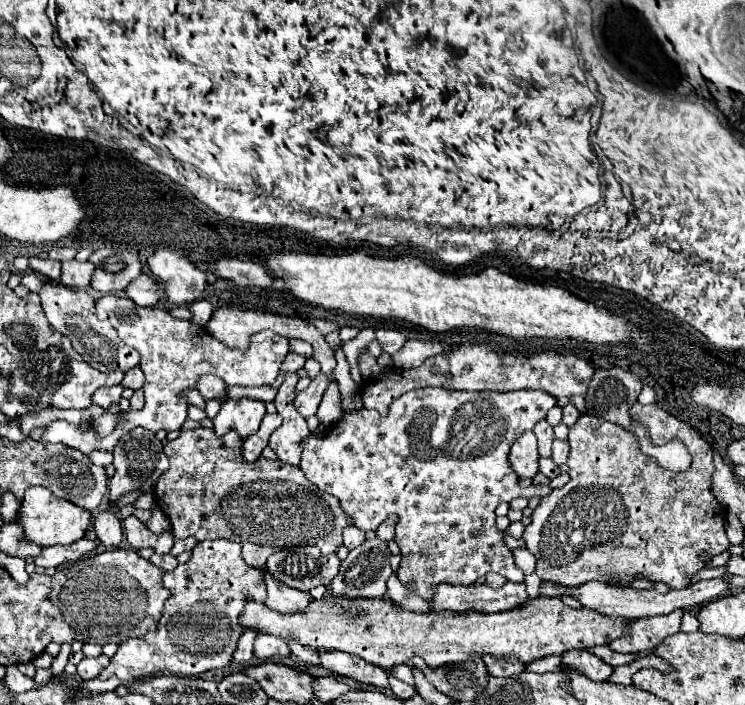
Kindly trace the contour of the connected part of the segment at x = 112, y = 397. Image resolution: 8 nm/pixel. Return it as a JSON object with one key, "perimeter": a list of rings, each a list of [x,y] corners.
{"perimeter":[[[111,385],[111,387],[101,387],[99,391],[95,391],[93,395],[93,403],[95,405],[101,405],[101,407],[107,407],[111,405],[113,401],[121,399],[121,393],[123,393],[123,385]]]}

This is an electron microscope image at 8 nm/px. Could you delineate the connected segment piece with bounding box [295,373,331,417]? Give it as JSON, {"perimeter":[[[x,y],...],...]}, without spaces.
{"perimeter":[[[319,373],[315,379],[311,379],[309,387],[295,397],[295,407],[303,417],[315,415],[315,411],[321,403],[321,397],[325,395],[325,389],[329,383],[331,383],[331,377],[327,377],[325,373]]]}

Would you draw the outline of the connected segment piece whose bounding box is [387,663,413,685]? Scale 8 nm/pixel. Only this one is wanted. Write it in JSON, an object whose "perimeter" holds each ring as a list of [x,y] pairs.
{"perimeter":[[[407,663],[395,667],[395,671],[387,671],[387,673],[389,673],[389,677],[397,677],[397,679],[407,681],[407,683],[413,685],[413,671],[411,671],[411,667]]]}

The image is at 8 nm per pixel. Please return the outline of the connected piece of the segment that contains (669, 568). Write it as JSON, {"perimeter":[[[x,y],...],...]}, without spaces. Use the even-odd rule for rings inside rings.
{"perimeter":[[[635,403],[631,407],[631,415],[649,429],[655,445],[663,445],[671,439],[685,443],[693,459],[691,467],[687,471],[667,471],[659,467],[653,457],[645,457],[639,451],[639,443],[633,433],[615,423],[591,415],[581,415],[569,429],[571,455],[567,465],[571,479],[567,485],[553,489],[551,495],[541,499],[533,511],[531,523],[523,533],[527,549],[537,557],[535,573],[543,581],[557,581],[565,587],[579,587],[587,581],[609,585],[631,581],[635,577],[647,577],[653,581],[663,581],[671,589],[683,589],[689,585],[693,573],[705,567],[711,555],[717,555],[729,547],[729,539],[723,527],[725,509],[711,491],[715,467],[707,441],[689,423],[679,421],[659,405]],[[701,551],[709,553],[707,559],[699,559]]]}

